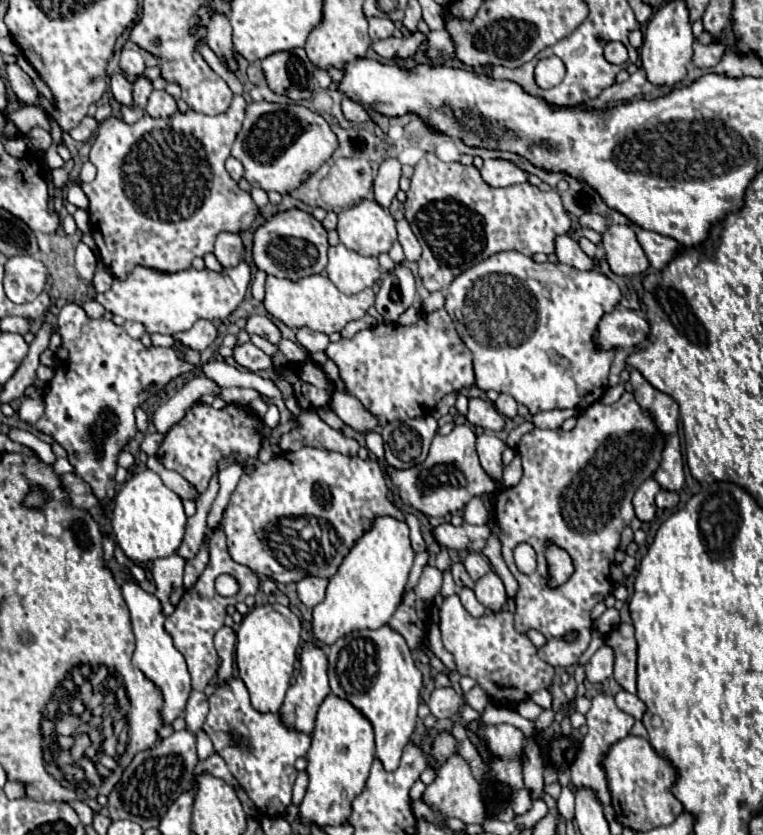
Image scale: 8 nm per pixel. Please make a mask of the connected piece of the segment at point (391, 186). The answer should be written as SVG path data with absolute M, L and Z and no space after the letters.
M384 159L380 169L378 169L378 175L374 179L374 195L376 195L376 201L382 205L382 207L388 207L390 201L394 199L396 191L400 189L398 187L398 179L400 179L400 173L402 173L402 163L398 159Z

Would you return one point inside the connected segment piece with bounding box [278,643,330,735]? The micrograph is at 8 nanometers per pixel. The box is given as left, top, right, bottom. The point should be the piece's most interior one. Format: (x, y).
(298, 713)

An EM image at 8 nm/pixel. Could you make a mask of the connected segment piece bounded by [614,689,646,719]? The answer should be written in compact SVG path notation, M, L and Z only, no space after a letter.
M622 689L620 693L616 693L614 701L616 701L616 705L618 705L624 713L632 715L634 719L642 719L642 715L644 715L644 711L646 711L646 705L644 705L634 693L628 693L628 691L624 691L624 689Z

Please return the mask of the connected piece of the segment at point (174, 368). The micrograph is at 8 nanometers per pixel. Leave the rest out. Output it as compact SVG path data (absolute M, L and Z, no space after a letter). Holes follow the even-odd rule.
M76 303L62 307L58 331L62 335L62 345L56 353L58 363L44 393L46 411L38 419L36 429L50 435L66 449L66 459L74 467L74 475L90 485L92 495L106 513L116 495L114 475L118 469L118 453L138 433L134 411L172 379L194 371L196 365L180 359L174 349L146 347L114 321L88 317ZM82 421L108 427L82 427Z

